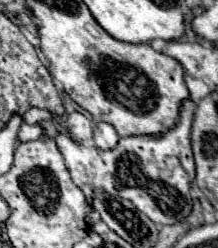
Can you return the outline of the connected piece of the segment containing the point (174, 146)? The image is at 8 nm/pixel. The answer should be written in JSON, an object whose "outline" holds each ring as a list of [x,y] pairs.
{"outline":[[[186,100],[180,112],[180,122],[164,136],[130,136],[120,138],[116,148],[98,150],[96,146],[84,146],[74,142],[68,134],[60,132],[54,140],[66,160],[66,168],[74,184],[84,192],[86,204],[90,206],[88,224],[94,226],[100,214],[94,210],[94,190],[100,188],[108,194],[118,194],[130,200],[140,212],[160,226],[182,222],[192,212],[192,184],[196,178],[194,156],[190,148],[190,126],[192,126],[194,102]]]}

